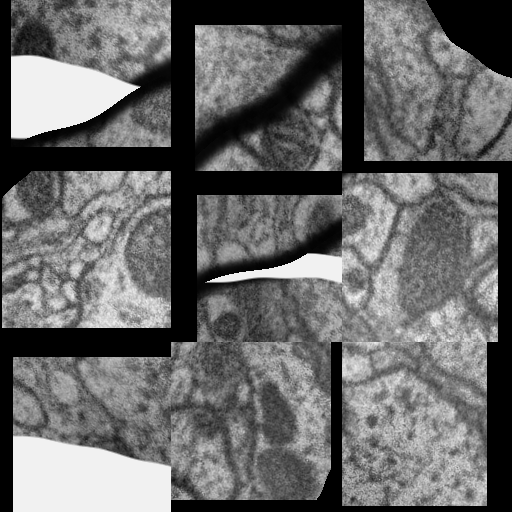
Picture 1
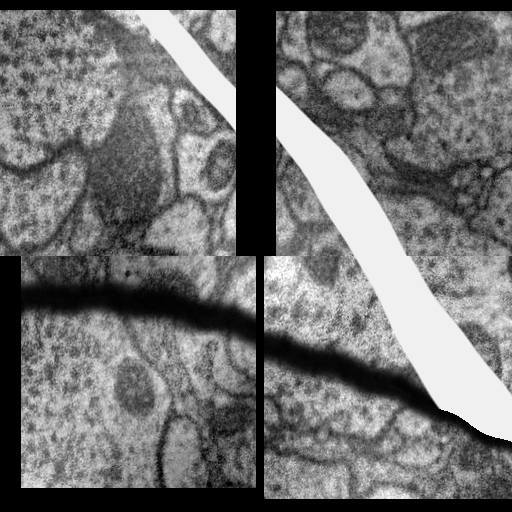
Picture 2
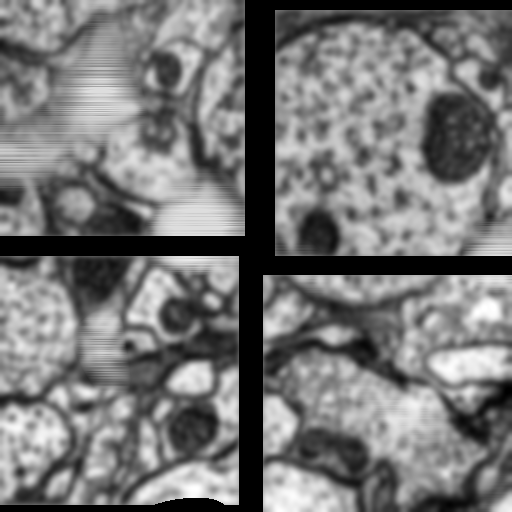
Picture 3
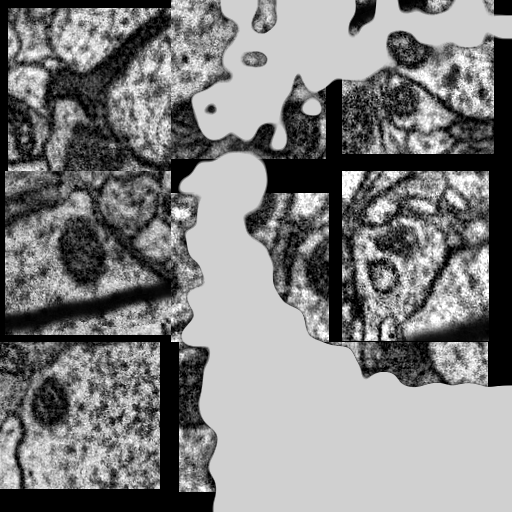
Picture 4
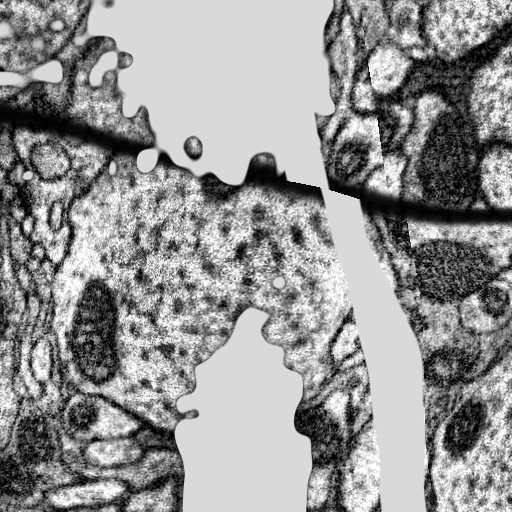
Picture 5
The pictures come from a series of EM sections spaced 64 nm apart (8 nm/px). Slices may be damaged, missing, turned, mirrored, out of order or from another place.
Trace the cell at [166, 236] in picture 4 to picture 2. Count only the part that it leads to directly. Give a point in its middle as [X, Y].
[280, 227]

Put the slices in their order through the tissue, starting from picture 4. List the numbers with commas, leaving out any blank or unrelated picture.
4, 5, 2, 1, 3

